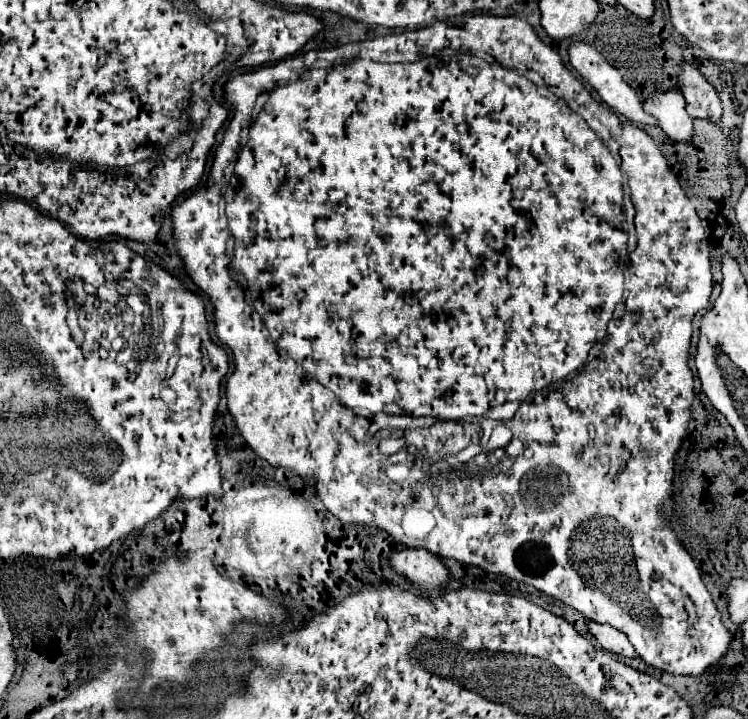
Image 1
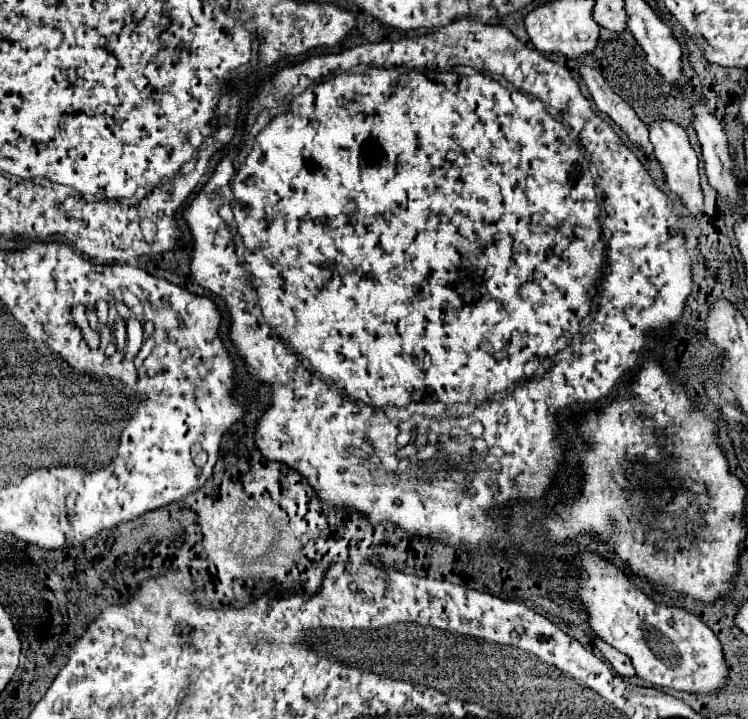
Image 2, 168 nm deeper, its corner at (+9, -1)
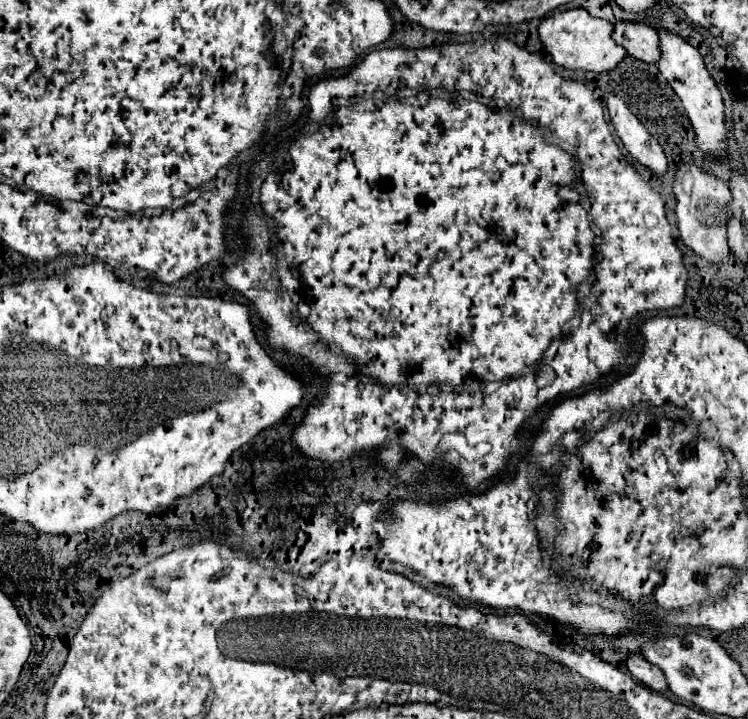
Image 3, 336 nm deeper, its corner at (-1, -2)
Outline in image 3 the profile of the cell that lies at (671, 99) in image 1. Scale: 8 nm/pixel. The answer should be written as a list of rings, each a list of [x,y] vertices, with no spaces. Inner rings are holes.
[[[688,161],[682,163],[676,171],[676,181],[672,187],[672,193],[676,195],[676,217],[678,217],[678,229],[682,241],[700,257],[712,263],[722,263],[722,259],[728,253],[726,243],[726,219],[730,211],[726,209],[726,203],[730,201],[730,189],[724,181],[720,181],[712,171],[698,167],[696,163]]]

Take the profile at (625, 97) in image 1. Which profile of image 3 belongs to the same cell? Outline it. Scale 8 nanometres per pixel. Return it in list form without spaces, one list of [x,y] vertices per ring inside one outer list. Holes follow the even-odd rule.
[[[608,93],[604,103],[608,107],[614,131],[622,139],[624,147],[652,173],[666,173],[668,161],[658,139],[636,119],[636,115],[626,107],[626,103],[618,95]]]

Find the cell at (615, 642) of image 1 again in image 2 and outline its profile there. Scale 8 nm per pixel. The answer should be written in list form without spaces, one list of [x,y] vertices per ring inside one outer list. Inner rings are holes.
[[[596,638],[596,648],[602,652],[602,656],[612,664],[612,668],[620,674],[620,676],[634,676],[634,666],[630,666],[630,658],[626,658],[626,654],[614,650],[610,644],[602,642],[600,638]]]

